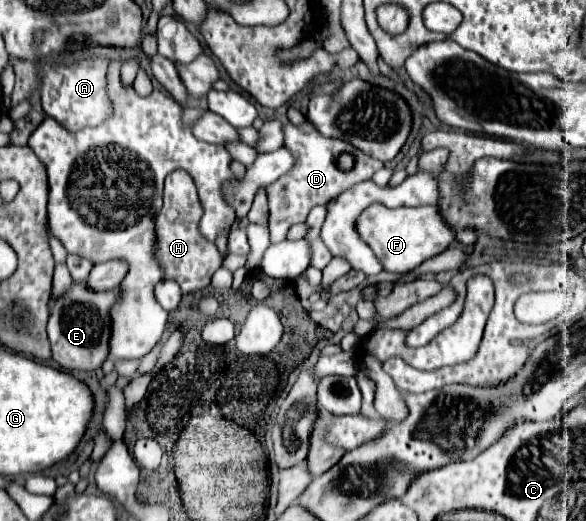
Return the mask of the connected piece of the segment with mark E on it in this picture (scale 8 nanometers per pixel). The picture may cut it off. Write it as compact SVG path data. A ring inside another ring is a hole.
M74 282L68 294L52 302L52 314L48 320L48 336L52 342L52 360L66 372L72 370L96 370L108 356L110 340L110 316L108 310L116 302L116 290L94 294L84 288L84 282Z

